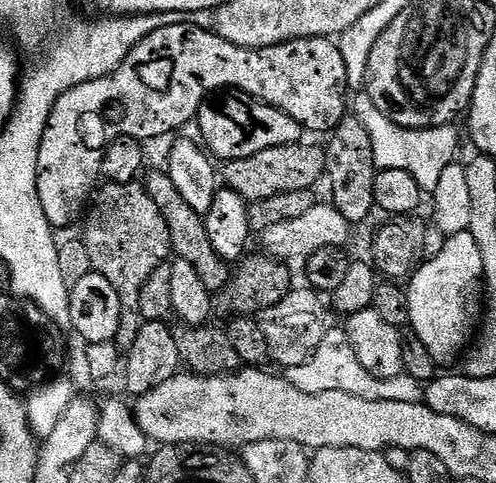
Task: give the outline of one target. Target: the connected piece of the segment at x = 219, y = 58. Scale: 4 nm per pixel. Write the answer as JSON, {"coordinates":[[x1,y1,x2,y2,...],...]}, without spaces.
{"coordinates":[[185,20,180,24,156,28,156,32,144,36,144,40,140,40,140,44,128,52,124,64,120,64,114,74,88,80,64,92,64,96,56,100,48,116,38,153,38,195,50,225,55,228,70,226,78,217,78,221,83,217,99,185,102,151,108,144,118,138,162,138,189,122,191,125,208,95,219,90,239,90,259,98,261,102,292,116,299,127,307,126,310,130,329,132,348,114,345,64,337,41,329,38,297,38,294,42,253,50,228,44,228,40,214,33,213,29,193,26]]}

